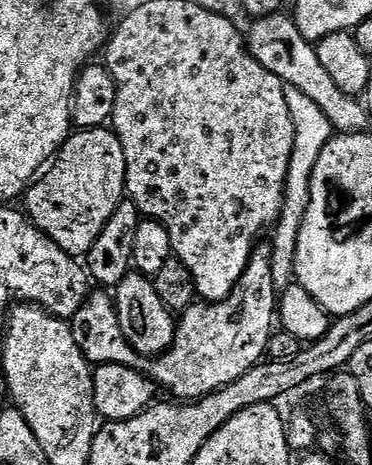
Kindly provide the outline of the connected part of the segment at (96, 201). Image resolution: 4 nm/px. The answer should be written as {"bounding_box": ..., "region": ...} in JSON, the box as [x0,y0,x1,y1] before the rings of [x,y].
{"bounding_box":[24,130,110,254],"region":[[[80,130],[75,134],[77,136],[69,135],[60,144],[47,167],[27,185],[24,208],[33,226],[45,232],[62,251],[80,254],[89,247],[110,217],[108,156],[99,138],[91,136],[91,131]]]}

